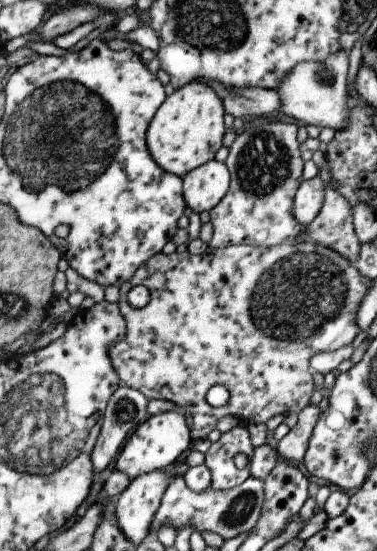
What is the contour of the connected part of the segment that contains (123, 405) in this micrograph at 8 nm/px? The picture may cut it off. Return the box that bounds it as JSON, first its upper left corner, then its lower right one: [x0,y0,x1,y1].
[92,384,150,474]

